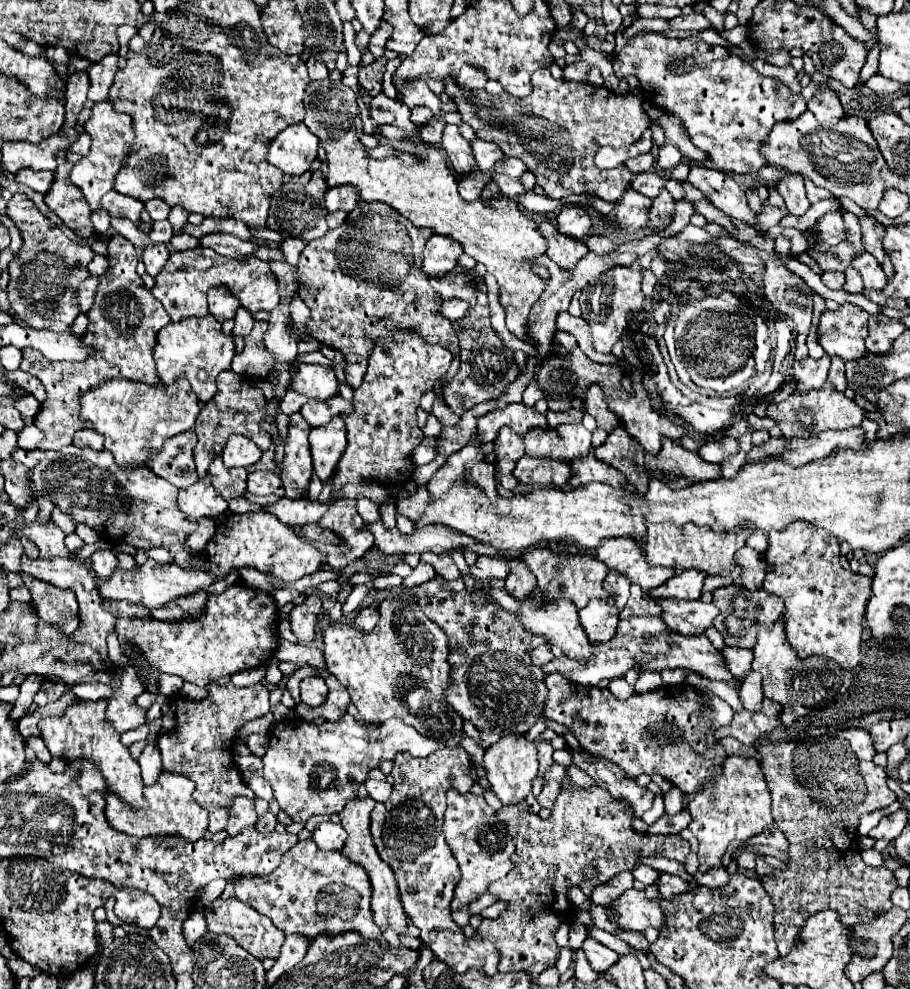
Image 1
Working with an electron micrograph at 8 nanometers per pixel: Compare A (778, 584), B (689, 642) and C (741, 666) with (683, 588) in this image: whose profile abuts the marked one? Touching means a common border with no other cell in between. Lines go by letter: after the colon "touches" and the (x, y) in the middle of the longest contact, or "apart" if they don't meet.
A: apart
B: apart
C: apart

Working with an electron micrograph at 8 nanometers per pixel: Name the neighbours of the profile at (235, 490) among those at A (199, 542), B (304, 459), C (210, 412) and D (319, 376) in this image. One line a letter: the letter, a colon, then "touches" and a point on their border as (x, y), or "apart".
A: apart
B: apart
C: touches (211, 462)
D: apart

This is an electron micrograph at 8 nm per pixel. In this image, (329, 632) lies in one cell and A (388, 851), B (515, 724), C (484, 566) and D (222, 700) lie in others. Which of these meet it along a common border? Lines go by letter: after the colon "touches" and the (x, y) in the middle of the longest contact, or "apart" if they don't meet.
A: touches (451, 747)
B: touches (447, 656)
C: apart
D: apart

